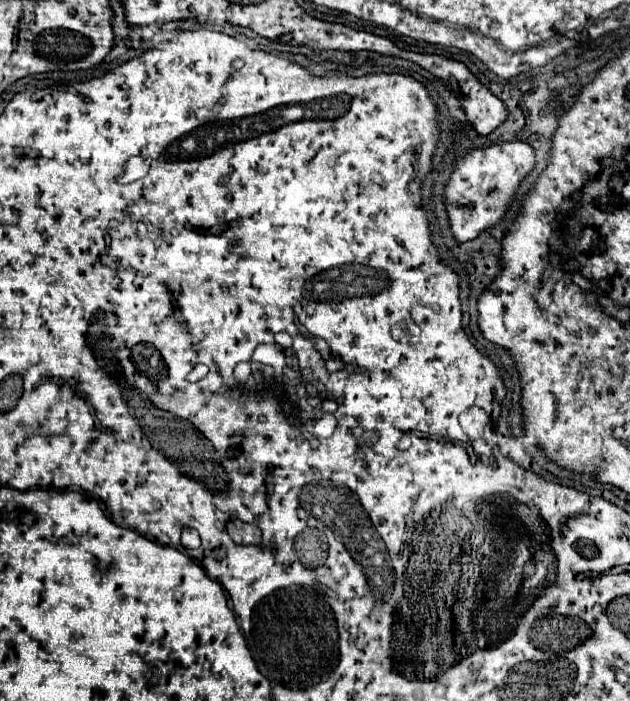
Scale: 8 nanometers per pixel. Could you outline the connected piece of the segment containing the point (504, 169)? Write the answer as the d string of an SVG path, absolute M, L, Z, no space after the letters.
M522 141L496 143L490 147L472 149L458 155L456 167L444 189L444 205L454 239L458 243L472 241L486 227L496 225L502 219L510 199L514 197L518 181L522 181L532 167L534 167L534 149Z

